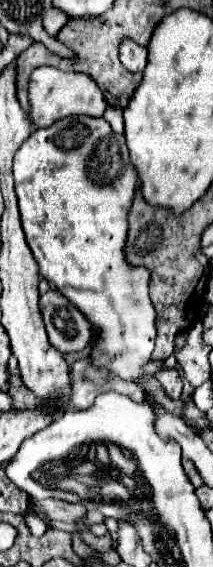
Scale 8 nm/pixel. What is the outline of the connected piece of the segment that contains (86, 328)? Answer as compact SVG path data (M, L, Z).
M51 288L43 294L39 298L39 308L49 342L63 354L79 352L91 342L89 320L57 290Z

